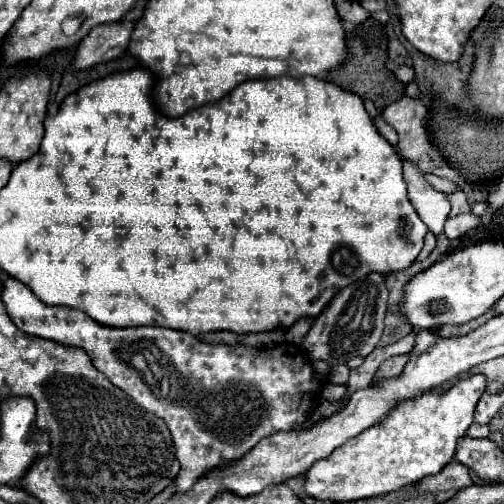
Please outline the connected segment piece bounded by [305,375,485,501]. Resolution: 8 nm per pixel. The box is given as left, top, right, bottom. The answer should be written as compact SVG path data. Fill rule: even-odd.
M471 375L443 395L421 393L417 399L403 401L379 425L343 443L329 457L315 461L305 475L305 493L319 501L357 501L399 491L419 483L427 475L439 473L453 461L455 443L473 423L475 405L483 393L485 377Z

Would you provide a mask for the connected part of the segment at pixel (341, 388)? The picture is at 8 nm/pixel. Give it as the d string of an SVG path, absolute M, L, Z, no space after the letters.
M327 383L325 387L323 387L323 397L327 399L327 401L341 401L343 399L343 395L345 395L345 391L347 391L347 387L345 385L333 385L333 383Z

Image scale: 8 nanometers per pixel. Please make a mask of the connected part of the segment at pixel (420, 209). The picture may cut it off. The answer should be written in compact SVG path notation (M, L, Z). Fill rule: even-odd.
M403 161L403 175L405 175L405 181L409 185L411 203L415 205L419 217L427 223L429 231L439 235L443 231L445 219L449 217L449 211L451 211L447 195L435 191L423 179L423 173L415 167L415 163Z

